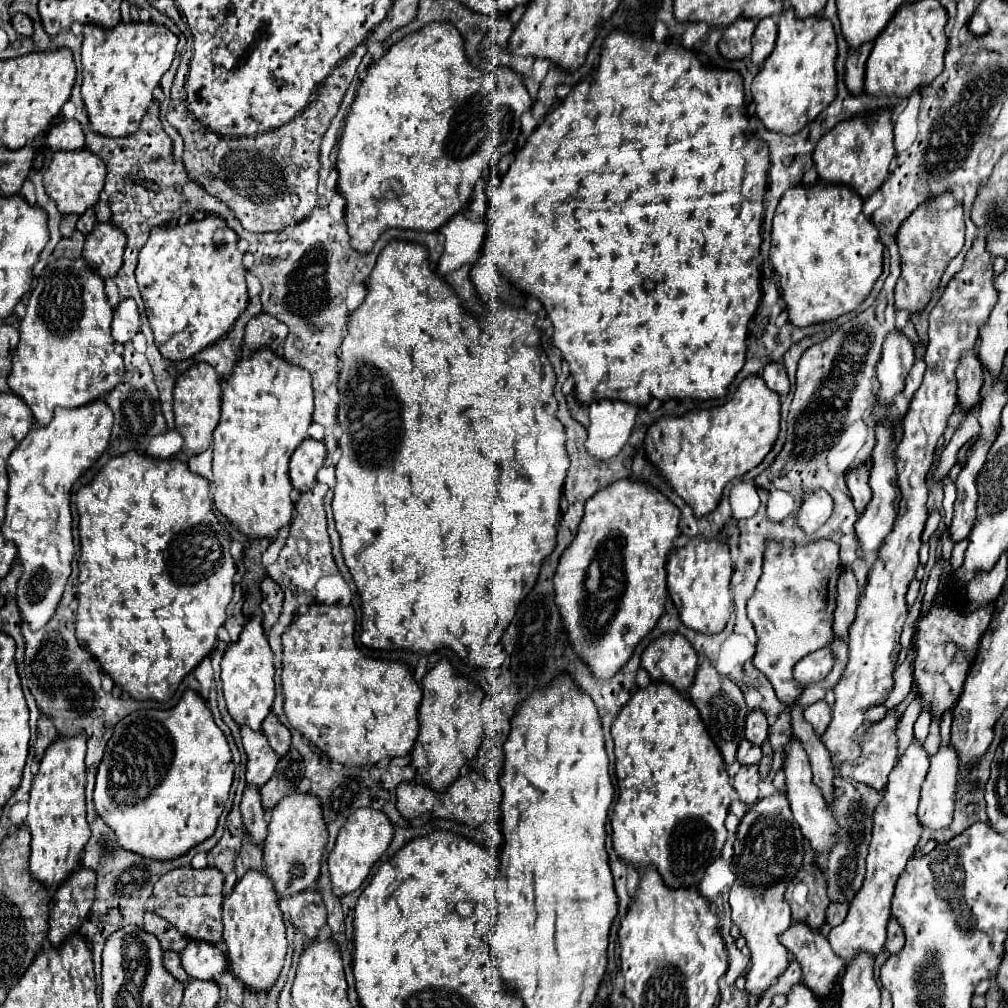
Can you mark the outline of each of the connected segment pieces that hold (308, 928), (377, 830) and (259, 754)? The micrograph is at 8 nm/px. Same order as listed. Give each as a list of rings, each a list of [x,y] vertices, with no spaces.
[[[316,889],[294,893],[294,897],[288,901],[288,913],[292,925],[310,939],[314,939],[326,923],[326,907],[322,895]]]
[[[362,807],[350,815],[350,821],[346,821],[346,825],[342,827],[342,833],[338,833],[336,845],[328,857],[328,869],[330,869],[334,895],[342,897],[362,885],[362,881],[368,877],[372,865],[388,849],[392,835],[394,835],[394,829],[392,829],[390,819],[384,813],[380,813],[378,809]]]
[[[240,729],[244,751],[248,755],[246,763],[246,781],[248,785],[264,785],[278,765],[278,755],[270,749],[264,733],[254,733],[252,729]]]

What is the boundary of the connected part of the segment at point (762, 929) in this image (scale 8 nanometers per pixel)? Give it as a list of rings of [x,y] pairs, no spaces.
[[[774,793],[756,803],[754,811],[742,817],[738,839],[734,843],[732,871],[736,881],[730,889],[732,923],[740,929],[750,949],[750,971],[746,973],[746,995],[760,1003],[760,997],[788,965],[788,951],[780,943],[780,933],[792,925],[790,907],[784,901],[788,883],[796,877],[802,865],[802,833],[788,831],[788,801],[786,793]]]

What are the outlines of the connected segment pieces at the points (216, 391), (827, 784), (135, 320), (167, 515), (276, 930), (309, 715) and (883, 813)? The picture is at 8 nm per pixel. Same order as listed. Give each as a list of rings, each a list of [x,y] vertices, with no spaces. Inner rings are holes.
[[[196,363],[182,377],[178,377],[174,385],[174,419],[176,429],[184,439],[184,451],[188,455],[202,453],[210,447],[212,433],[218,425],[220,417],[220,391],[222,391],[222,377],[212,369],[212,365]]]
[[[796,707],[792,711],[792,733],[796,739],[802,741],[804,751],[808,753],[810,765],[812,765],[812,773],[814,773],[814,785],[820,787],[824,799],[828,805],[832,805],[834,799],[834,775],[836,775],[836,767],[832,763],[830,751],[822,745],[822,739],[812,731],[812,727],[802,719],[802,709]]]
[[[122,299],[114,311],[112,319],[112,337],[116,343],[130,341],[140,329],[140,315],[134,299]]]
[[[130,451],[124,455],[116,455],[108,461],[108,465],[88,483],[82,485],[76,493],[76,509],[80,515],[80,575],[78,575],[78,611],[76,611],[76,637],[86,651],[90,651],[96,659],[100,659],[102,669],[118,683],[126,693],[130,693],[134,699],[154,699],[154,701],[168,701],[178,683],[184,675],[188,675],[212,649],[216,643],[216,633],[226,621],[226,607],[232,601],[232,589],[234,589],[234,575],[236,565],[230,555],[230,533],[224,529],[224,525],[218,521],[214,509],[212,509],[212,493],[210,493],[210,481],[204,479],[198,473],[192,473],[188,463],[178,459],[156,459],[146,453]]]
[[[250,869],[250,873],[244,873],[244,877],[234,885],[232,893],[222,903],[224,943],[230,969],[248,989],[254,991],[268,991],[274,985],[282,971],[288,949],[286,925],[272,885],[274,883],[266,877],[266,873]]]
[[[312,603],[308,615],[296,615],[294,621],[288,625],[288,629],[282,633],[282,693],[284,693],[284,713],[288,723],[298,729],[310,743],[314,743],[328,759],[338,761],[342,765],[366,765],[366,763],[378,763],[382,757],[400,757],[412,751],[412,745],[418,737],[418,707],[422,701],[422,689],[416,683],[410,667],[404,661],[388,661],[388,659],[372,659],[364,655],[356,643],[354,643],[354,627],[356,627],[356,611],[352,605],[340,605],[340,603]]]
[[[912,743],[888,777],[886,793],[874,811],[874,829],[872,829],[872,841],[870,841],[870,851],[866,859],[864,885],[856,893],[854,901],[850,903],[844,923],[834,927],[828,935],[828,941],[834,953],[840,955],[846,963],[852,959],[852,955],[858,949],[866,949],[868,953],[874,953],[874,955],[882,951],[898,877],[906,867],[906,861],[912,857],[914,847],[918,845],[920,833],[922,833],[922,827],[916,819],[916,809],[918,809],[920,787],[922,787],[922,781],[926,779],[928,765],[930,765],[930,759],[922,749],[922,745]]]

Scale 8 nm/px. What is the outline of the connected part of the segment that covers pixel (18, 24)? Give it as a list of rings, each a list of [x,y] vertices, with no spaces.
[[[16,13],[16,15],[12,17],[12,27],[14,27],[20,35],[24,35],[24,37],[30,37],[32,31],[34,31],[30,17],[24,15],[24,13]]]

